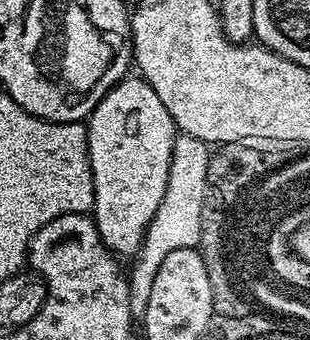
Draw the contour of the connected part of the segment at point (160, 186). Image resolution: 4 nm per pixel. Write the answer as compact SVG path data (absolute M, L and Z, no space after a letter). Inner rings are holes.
M139 75L125 76L94 107L94 111L86 119L88 126L88 154L94 179L94 207L91 218L98 227L98 235L102 243L117 258L135 258L144 243L144 236L150 227L150 221L162 203L162 195L166 195L168 176L170 175L170 159L172 148L178 136L178 130L170 111L166 111L162 99L150 87L150 83Z

